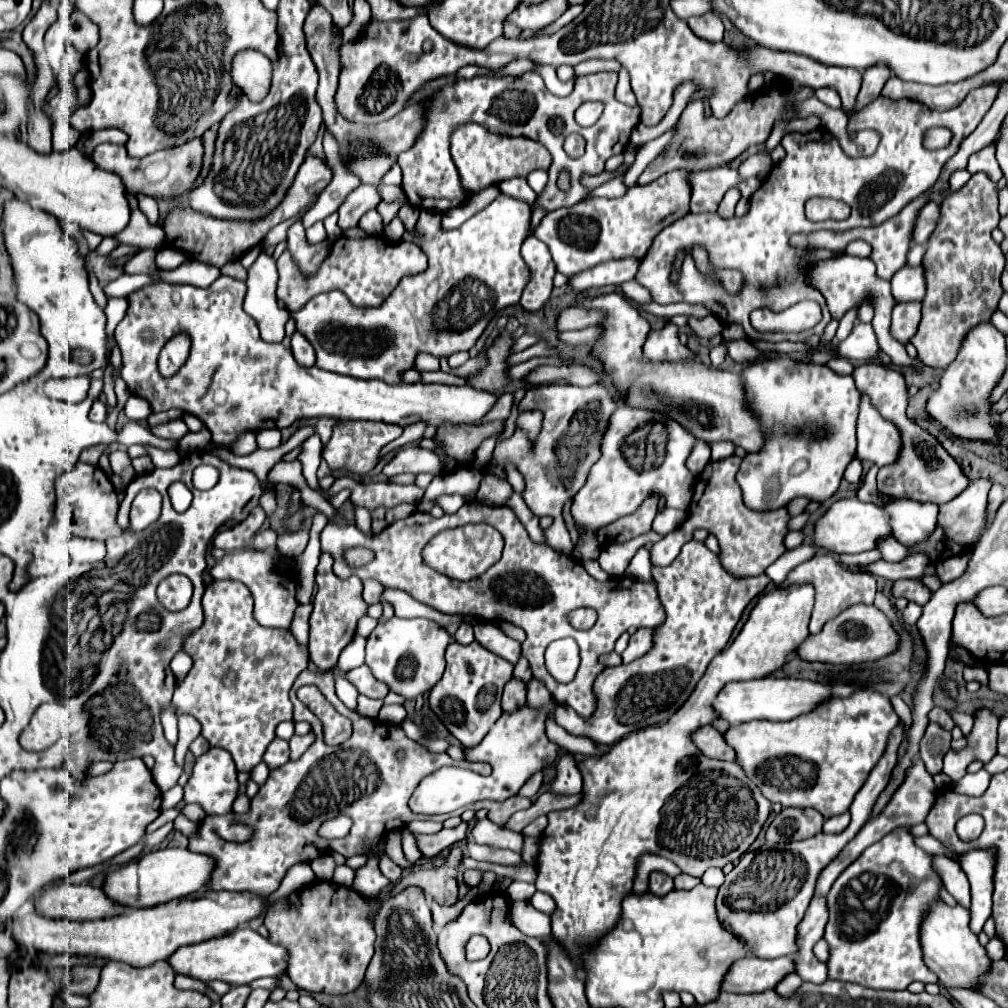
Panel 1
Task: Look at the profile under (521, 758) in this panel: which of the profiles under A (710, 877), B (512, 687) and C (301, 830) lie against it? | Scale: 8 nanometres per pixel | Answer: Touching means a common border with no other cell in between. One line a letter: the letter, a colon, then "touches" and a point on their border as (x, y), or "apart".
A: apart
B: touches (515, 709)
C: touches (420, 781)

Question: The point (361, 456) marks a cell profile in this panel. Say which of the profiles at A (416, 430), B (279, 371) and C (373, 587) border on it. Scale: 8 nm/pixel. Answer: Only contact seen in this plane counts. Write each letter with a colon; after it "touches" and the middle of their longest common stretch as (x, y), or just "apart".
A: touches (392, 441)
B: touches (372, 420)
C: apart

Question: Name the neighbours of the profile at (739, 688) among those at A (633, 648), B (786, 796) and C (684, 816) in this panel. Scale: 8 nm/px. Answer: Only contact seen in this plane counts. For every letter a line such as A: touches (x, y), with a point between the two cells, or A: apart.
A: apart
B: touches (785, 720)
C: touches (727, 683)

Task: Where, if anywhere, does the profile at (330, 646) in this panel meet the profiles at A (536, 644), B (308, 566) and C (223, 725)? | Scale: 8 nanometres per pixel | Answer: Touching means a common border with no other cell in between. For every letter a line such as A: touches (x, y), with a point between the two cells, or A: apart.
A: touches (333, 570)
B: touches (316, 567)
C: touches (308, 654)

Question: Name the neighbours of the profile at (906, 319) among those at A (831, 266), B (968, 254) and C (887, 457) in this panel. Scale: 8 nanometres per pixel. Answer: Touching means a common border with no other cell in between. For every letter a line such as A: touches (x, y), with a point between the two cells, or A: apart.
A: touches (889, 328)
B: touches (918, 323)
C: apart

